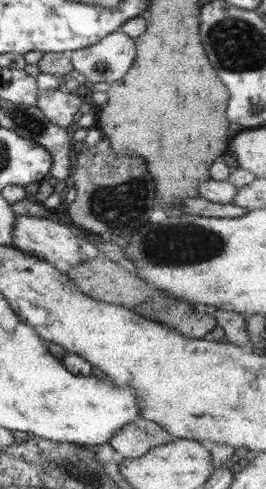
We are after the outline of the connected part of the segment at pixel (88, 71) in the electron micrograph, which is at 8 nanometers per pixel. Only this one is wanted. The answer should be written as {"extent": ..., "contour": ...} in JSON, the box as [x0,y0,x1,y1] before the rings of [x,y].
{"extent":[69,31,137,84],"contour":[[[118,31],[108,34],[106,38],[102,38],[100,42],[96,42],[93,46],[70,53],[69,57],[73,64],[73,69],[86,76],[87,81],[91,83],[108,82],[112,84],[130,70],[136,56],[137,43],[135,40]]]}

